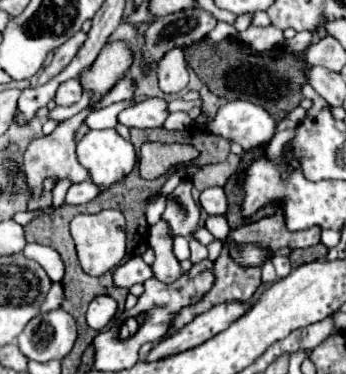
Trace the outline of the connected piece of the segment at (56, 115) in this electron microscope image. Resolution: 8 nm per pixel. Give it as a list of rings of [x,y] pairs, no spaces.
[[[85,93],[83,99],[81,99],[79,103],[75,103],[75,105],[71,105],[71,107],[55,107],[53,111],[49,111],[49,119],[59,121],[59,123],[61,123],[61,121],[67,121],[69,117],[73,117],[73,115],[79,113],[81,109],[85,109],[87,103],[89,103],[89,93]]]

